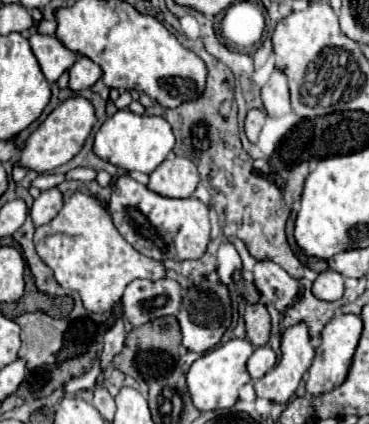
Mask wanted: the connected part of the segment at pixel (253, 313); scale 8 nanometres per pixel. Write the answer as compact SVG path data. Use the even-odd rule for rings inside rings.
M263 303L247 305L245 309L245 327L247 327L247 339L255 345L267 345L271 335L271 317Z

